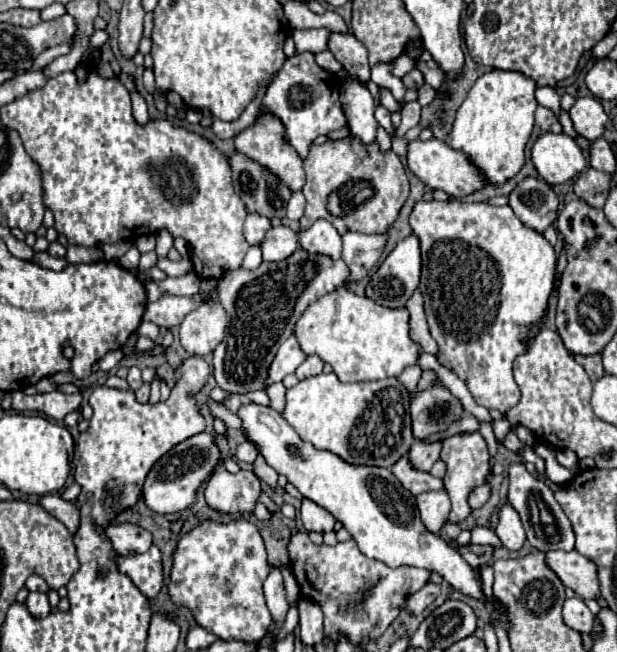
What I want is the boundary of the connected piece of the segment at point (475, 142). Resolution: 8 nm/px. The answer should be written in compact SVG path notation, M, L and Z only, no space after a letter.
M490 70L470 88L466 100L456 112L450 146L466 152L492 184L502 184L516 176L524 166L524 148L534 126L536 82L522 72Z

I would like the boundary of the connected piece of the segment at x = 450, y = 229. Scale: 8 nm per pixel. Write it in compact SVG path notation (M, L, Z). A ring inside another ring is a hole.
M460 200L448 202L418 202L410 214L410 226L420 238L422 248L422 280L424 312L432 338L438 342L438 362L452 370L468 386L472 398L498 412L508 412L520 402L520 390L512 378L512 362L524 354L538 334L538 324L544 318L556 272L556 252L538 232L530 232L512 212L510 206L490 206L486 202L466 204Z

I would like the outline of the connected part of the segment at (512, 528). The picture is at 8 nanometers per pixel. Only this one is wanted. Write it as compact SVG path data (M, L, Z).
M504 504L500 508L496 534L502 542L502 546L508 548L508 550L520 550L526 542L526 534L524 534L524 528L522 528L520 516L518 516L518 512L514 512L514 508L510 508L510 504Z

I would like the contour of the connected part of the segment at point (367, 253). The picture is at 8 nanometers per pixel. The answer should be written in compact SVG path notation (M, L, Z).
M346 232L342 236L344 250L342 260L346 262L350 274L344 280L348 288L352 282L360 282L370 274L374 264L380 260L382 250L386 246L388 234L360 234L360 232Z

